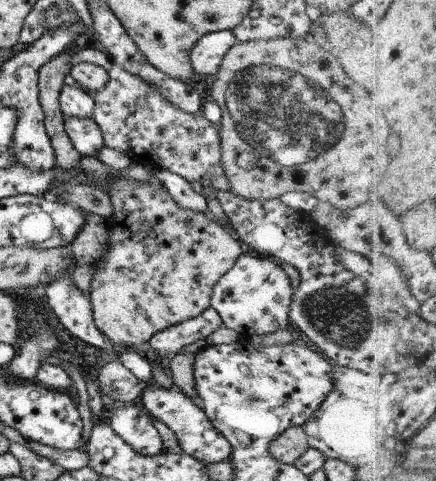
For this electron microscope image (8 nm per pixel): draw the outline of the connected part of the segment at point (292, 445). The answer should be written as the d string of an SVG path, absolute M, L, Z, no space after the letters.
M301 426L287 427L268 446L268 453L286 465L292 465L308 449L307 439Z

